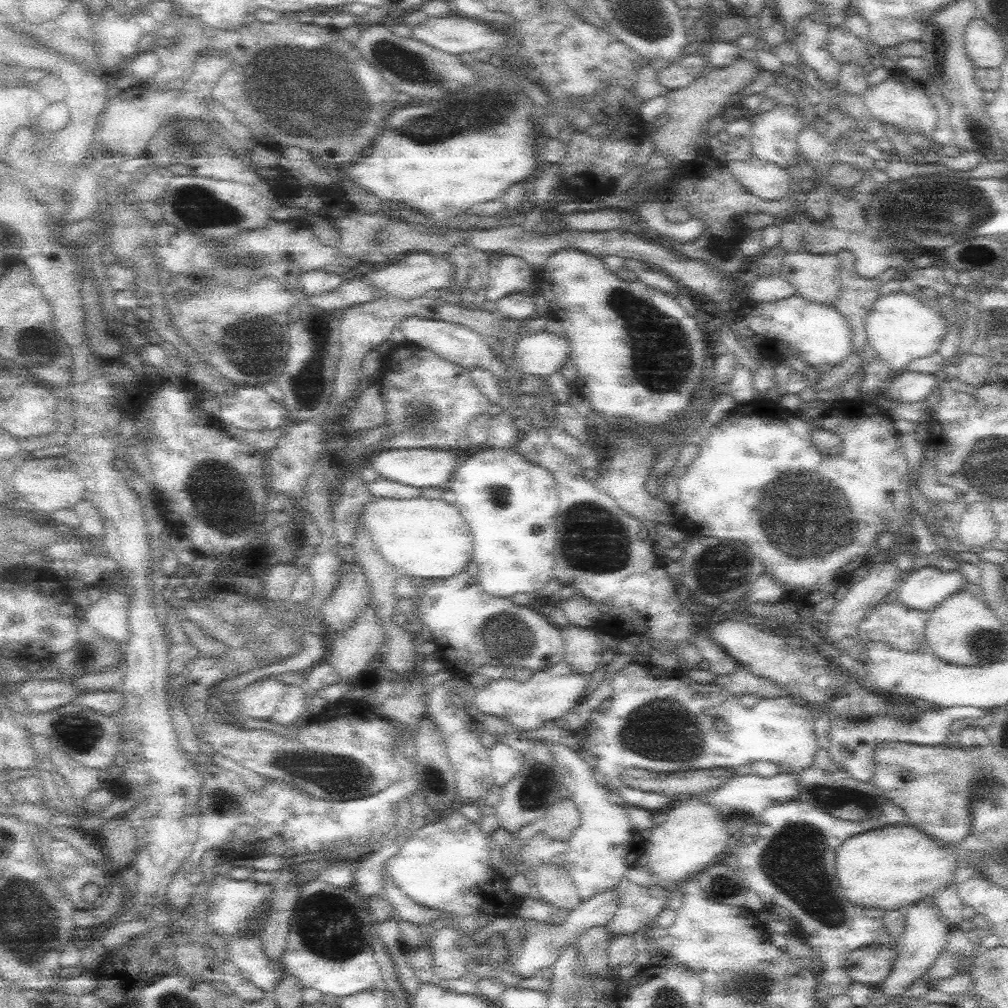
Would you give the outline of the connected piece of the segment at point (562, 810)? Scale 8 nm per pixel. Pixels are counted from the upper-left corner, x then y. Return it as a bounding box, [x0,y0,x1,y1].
[543,798,581,842]

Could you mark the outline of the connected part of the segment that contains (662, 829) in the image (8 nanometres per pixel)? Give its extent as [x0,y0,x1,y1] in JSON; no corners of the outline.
[642,797,731,889]

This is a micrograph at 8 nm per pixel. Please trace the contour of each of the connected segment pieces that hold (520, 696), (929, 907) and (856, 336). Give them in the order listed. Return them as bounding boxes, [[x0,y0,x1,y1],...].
[[473,660,591,731],[879,890,952,1002],[836,250,896,352]]

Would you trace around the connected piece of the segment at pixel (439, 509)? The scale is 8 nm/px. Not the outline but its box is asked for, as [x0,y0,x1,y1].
[362,498,473,578]

